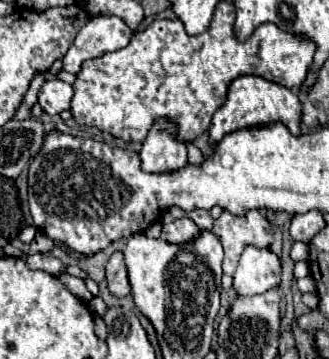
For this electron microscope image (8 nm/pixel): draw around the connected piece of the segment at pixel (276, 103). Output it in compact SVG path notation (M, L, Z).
M243 75L237 77L229 85L227 101L225 105L213 115L211 129L209 129L209 145L215 147L227 133L239 131L239 129L249 129L249 127L261 127L261 125L271 125L271 123L283 123L291 135L301 135L301 101L299 97L273 81L267 81L257 75Z

